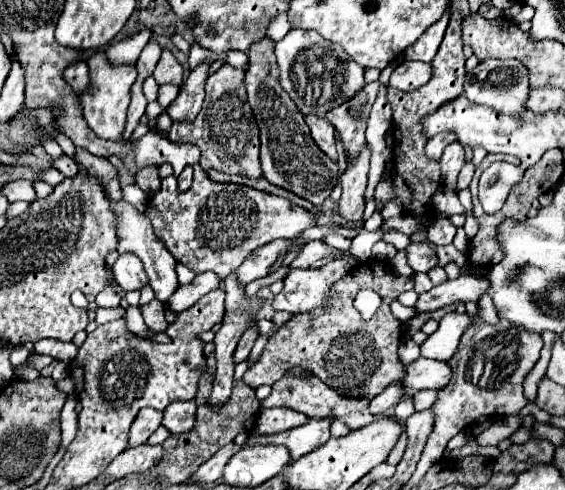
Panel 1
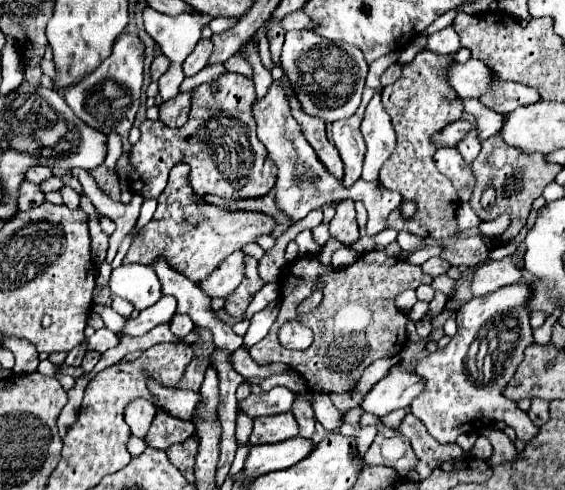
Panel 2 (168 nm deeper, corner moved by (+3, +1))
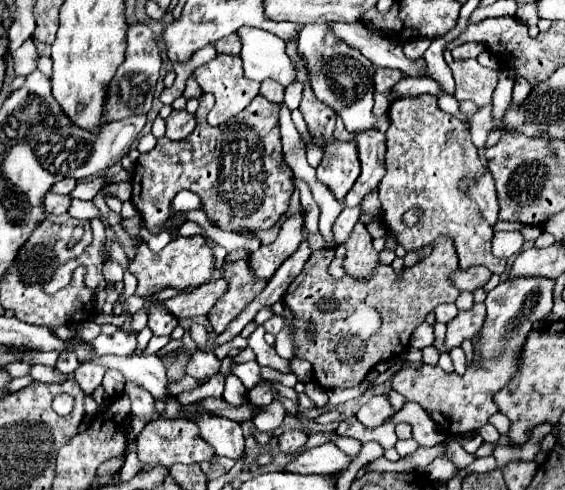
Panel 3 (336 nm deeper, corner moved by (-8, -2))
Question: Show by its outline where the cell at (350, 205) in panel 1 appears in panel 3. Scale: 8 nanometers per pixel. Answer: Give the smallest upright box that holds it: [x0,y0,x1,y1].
[343,224,379,280]

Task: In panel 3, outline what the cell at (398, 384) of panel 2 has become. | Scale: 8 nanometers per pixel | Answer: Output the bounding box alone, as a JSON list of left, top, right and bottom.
[357,396,393,428]

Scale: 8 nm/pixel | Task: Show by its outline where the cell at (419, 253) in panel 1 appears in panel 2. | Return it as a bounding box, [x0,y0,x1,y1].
[422,257,450,277]

